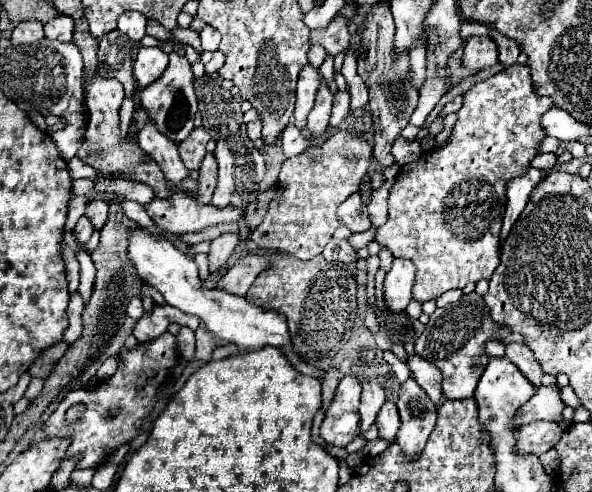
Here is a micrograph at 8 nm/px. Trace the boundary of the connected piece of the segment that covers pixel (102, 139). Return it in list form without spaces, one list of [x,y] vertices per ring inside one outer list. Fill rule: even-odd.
[[[95,75],[85,85],[85,103],[89,109],[89,123],[87,123],[83,147],[79,149],[77,157],[81,161],[85,161],[87,165],[91,165],[93,169],[97,169],[99,173],[103,173],[105,177],[119,171],[129,181],[147,183],[153,189],[155,197],[169,199],[173,195],[173,189],[169,189],[165,185],[165,181],[163,181],[165,177],[163,177],[159,165],[137,145],[137,139],[133,139],[131,133],[121,135],[121,131],[119,131],[119,109],[121,109],[123,97],[125,97],[125,93],[121,89],[121,83],[115,79],[103,79],[103,77]]]

